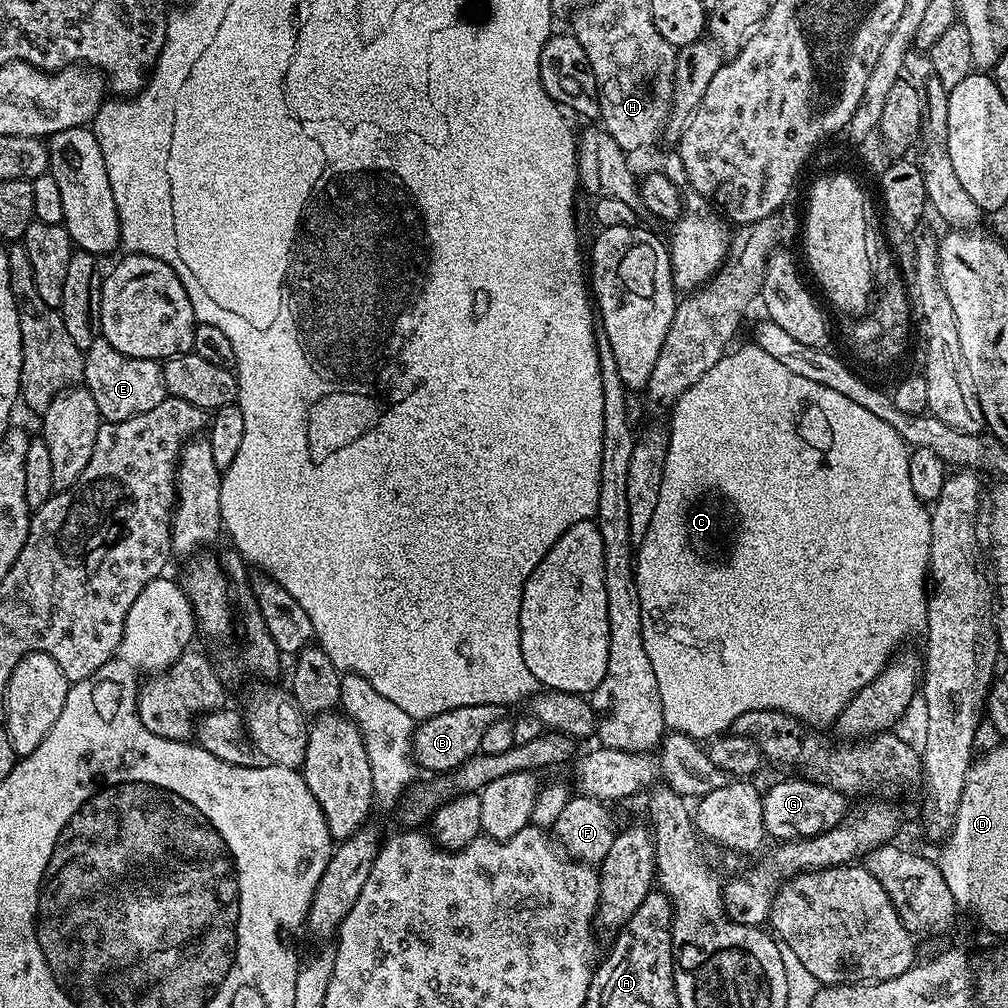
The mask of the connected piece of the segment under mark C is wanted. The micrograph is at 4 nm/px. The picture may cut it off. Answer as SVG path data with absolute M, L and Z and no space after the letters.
M754 342L742 345L737 352L732 351L725 351L724 357L718 362L714 362L714 366L710 366L710 370L706 370L706 374L702 374L699 382L690 386L676 399L675 404L671 405L672 428L670 427L666 466L662 474L658 506L654 509L650 530L646 530L646 538L638 545L638 551L634 556L636 589L642 610L642 646L646 646L646 655L650 658L650 670L654 670L654 679L658 682L658 698L662 698L662 718L665 729L681 732L701 742L711 741L713 738L727 733L732 727L734 718L738 718L738 714L746 714L750 710L785 712L787 716L793 716L795 720L799 720L805 726L816 726L812 724L831 725L837 714L848 705L850 698L854 698L854 694L858 694L858 690L862 690L862 686L872 682L876 675L890 663L894 653L901 647L899 644L907 636L914 635L919 628L921 631L928 622L929 593L926 591L926 581L929 579L928 559L930 558L932 513L926 507L925 501L918 499L910 487L910 462L908 461L910 449L898 434L898 430L894 430L894 426L882 422L882 418L870 414L870 410L858 406L858 402L850 402L850 398L846 398L846 394L838 394L838 390L830 390L830 386L822 386L822 382L810 382L810 378L801 378L799 374L794 374L794 370L782 366L782 362L777 362L771 354L766 354L766 350L762 350Z

